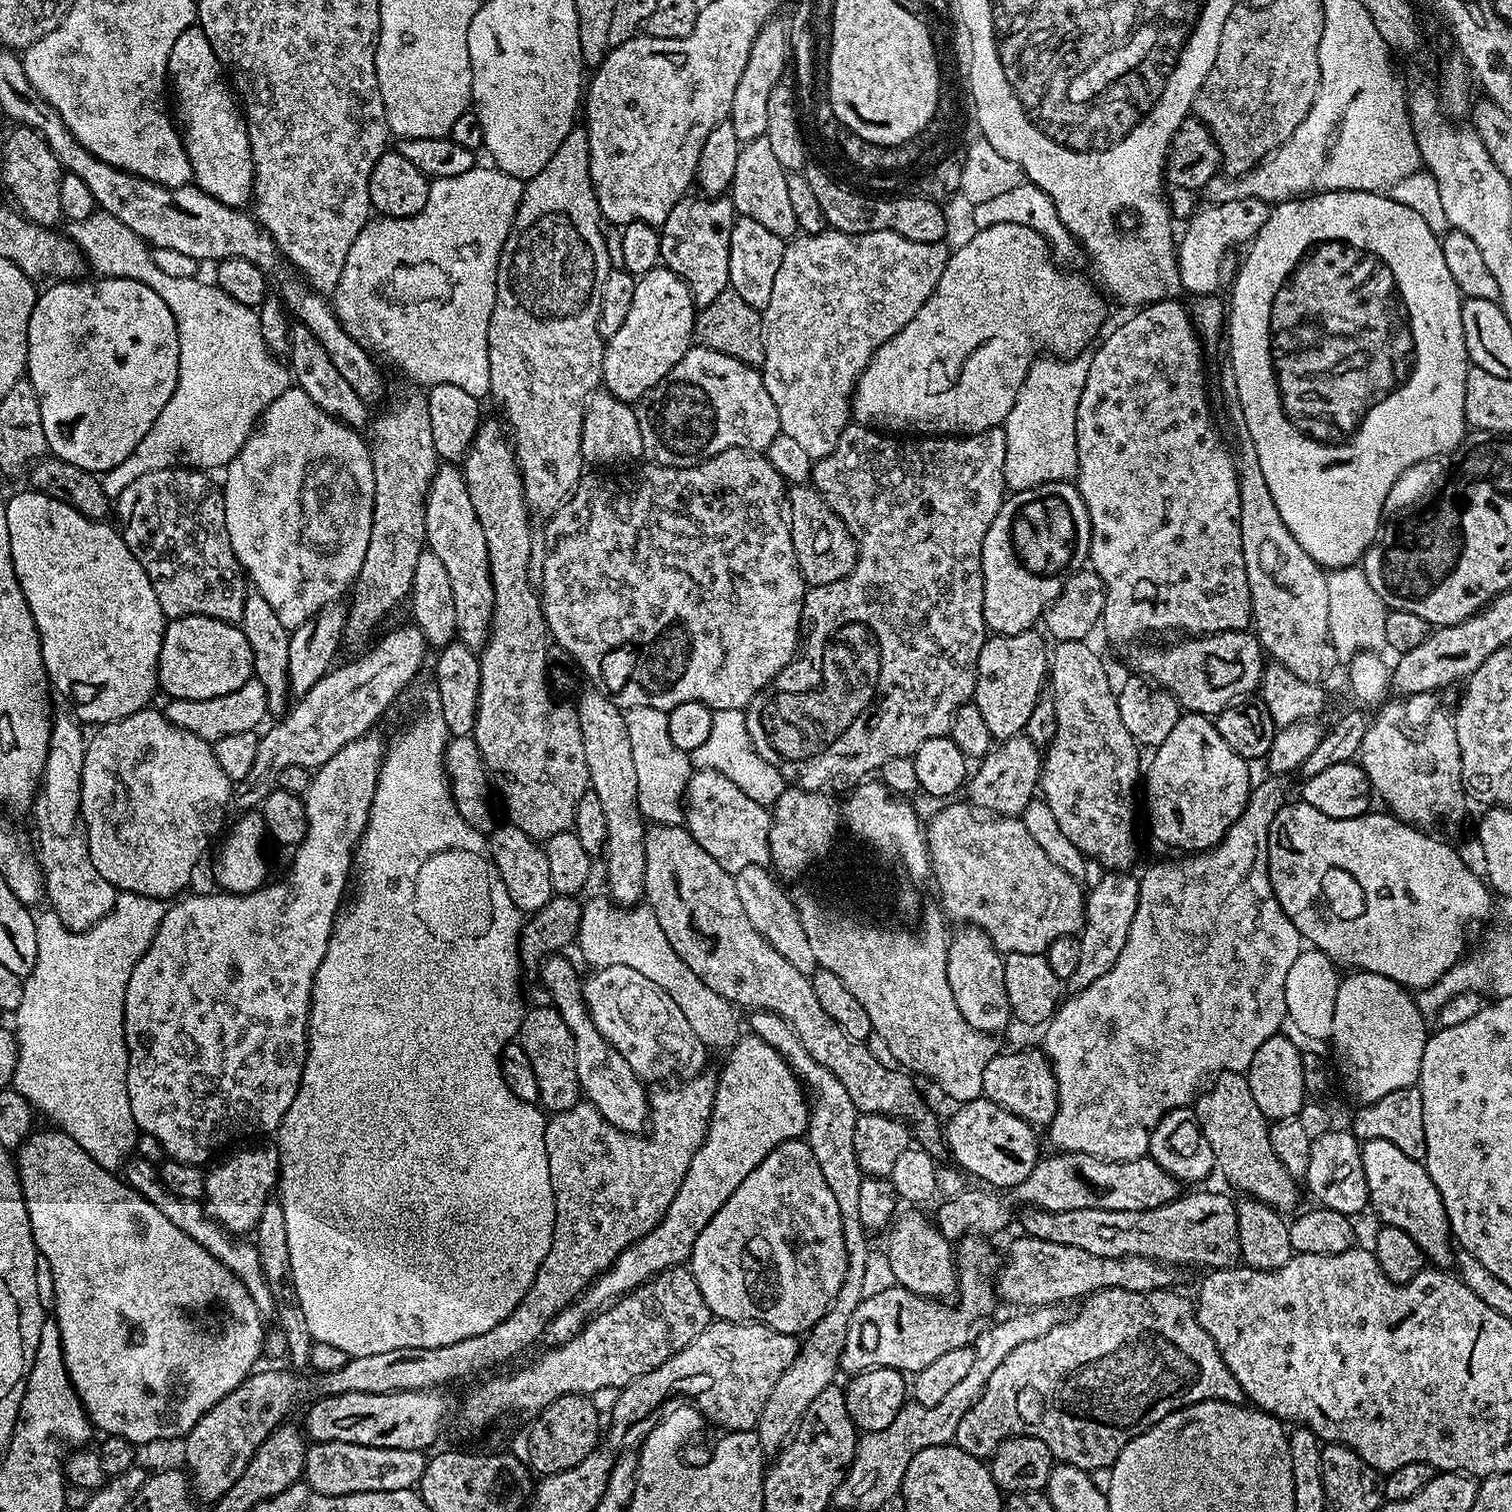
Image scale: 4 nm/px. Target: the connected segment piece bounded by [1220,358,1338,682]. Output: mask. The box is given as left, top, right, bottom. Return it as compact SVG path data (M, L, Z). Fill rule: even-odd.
M1224 358L1220 364L1220 390L1224 394L1224 406L1228 410L1228 420L1232 423L1232 432L1236 435L1236 448L1234 444L1234 459L1236 461L1236 477L1238 478L1238 486L1240 487L1240 533L1242 534L1242 558L1246 562L1246 582L1250 586L1250 598L1252 599L1252 624L1254 625L1254 634L1260 640L1260 647L1275 663L1286 666L1286 670L1290 670L1290 674L1294 674L1303 680L1313 682L1323 681L1323 676L1328 676L1332 672L1332 667L1338 664L1338 657L1332 639L1330 638L1330 630L1328 629L1328 615L1330 614L1330 594L1328 593L1328 578L1325 569L1314 562L1314 558L1310 558L1310 554L1306 554L1306 550L1302 550L1302 546L1298 546L1298 538L1294 538L1294 534L1290 534L1290 530L1286 526L1286 522L1282 522L1282 514L1278 514L1278 506L1274 506L1274 494L1270 494L1270 486L1266 486L1266 477L1262 474L1262 466L1258 462L1258 450L1254 450L1254 438L1250 438L1250 429L1246 427L1246 414L1242 414L1242 402L1238 398L1238 378L1234 378L1234 370L1232 369L1231 359Z

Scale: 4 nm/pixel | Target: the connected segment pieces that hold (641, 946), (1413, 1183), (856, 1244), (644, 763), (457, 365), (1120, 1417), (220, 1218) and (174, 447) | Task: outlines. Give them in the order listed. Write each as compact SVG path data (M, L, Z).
M601 894L597 900L583 905L581 914L578 945L584 960L592 964L593 969L606 966L630 966L638 974L646 974L650 982L658 982L674 1002L686 1014L690 1030L698 1034L704 1047L709 1050L724 1048L730 1050L739 1042L742 1035L737 1009L726 998L714 994L684 963L670 946L658 918L654 918L651 908L647 906L617 906L607 895Z
M1381 1140L1363 1141L1360 1154L1362 1170L1366 1172L1368 1203L1376 1211L1381 1225L1406 1230L1424 1251L1433 1265L1448 1266L1454 1260L1454 1237L1448 1227L1446 1210L1438 1194L1438 1186L1430 1178L1428 1169L1414 1158L1406 1158L1398 1146Z
M759 1010L753 1011L751 1016L751 1035L774 1046L774 1050L782 1054L784 1061L792 1067L792 1071L800 1077L805 1089L810 1093L812 1101L806 1139L818 1162L818 1170L822 1170L822 1178L826 1178L826 1186L830 1186L834 1199L838 1201L838 1214L842 1214L842 1236L846 1238L848 1259L846 1278L842 1278L842 1290L838 1290L826 1314L822 1314L816 1325L808 1329L796 1360L784 1371L782 1378L774 1382L774 1390L770 1390L766 1406L762 1406L762 1414L754 1429L756 1438L761 1440L765 1453L776 1454L788 1443L806 1410L810 1410L810 1402L814 1402L814 1398L818 1398L818 1394L822 1394L822 1390L826 1390L826 1386L830 1386L837 1379L836 1372L838 1373L840 1368L840 1355L848 1337L850 1318L854 1318L854 1310L858 1310L864 1300L862 1278L865 1277L866 1260L870 1253L870 1233L862 1226L862 1217L858 1211L860 1187L866 1177L860 1171L858 1158L854 1154L854 1130L858 1113L854 1102L850 1102L850 1094L846 1094L846 1086L842 1086L842 1082L838 1082L838 1078L834 1078L834 1074L826 1070L826 1066L814 1062L814 1058L806 1054L784 1017Z
M638 706L624 712L624 721L626 734L630 738L630 751L634 754L634 774L638 778L641 813L676 812L679 808L681 811L694 765L689 753L678 750L674 742L670 742L668 713L650 706Z
M477 166L466 170L466 174L458 174L458 178L442 178L432 180L428 185L428 197L426 206L413 216L406 218L394 218L393 216L380 216L369 219L368 225L360 231L358 238L350 246L346 254L346 262L342 270L342 278L338 285L339 295L344 295L350 303L356 304L356 308L362 315L368 316L368 324L372 327L372 340L376 344L396 343L400 352L392 356L392 360L409 376L412 381L420 386L434 384L449 384L466 390L466 394L477 398L487 397L490 393L490 358L488 357L488 327L490 326L490 314L494 310L496 301L496 275L498 274L498 262L502 254L502 246L506 242L508 232L516 217L516 211L520 205L520 199L524 193L525 181L514 178L510 174L501 172L495 166L483 168Z
M1103 1288L1100 1292L1092 1293L1080 1306L1076 1316L1070 1317L1069 1320L1061 1319L1040 1338L1022 1342L1022 1346L1014 1346L1014 1350L1010 1350L1010 1354L1006 1354L1002 1366L998 1366L998 1370L994 1370L994 1374L990 1376L990 1382L986 1382L983 1394L976 1399L970 1410L966 1410L962 1422L958 1422L954 1441L956 1447L966 1450L966 1454L971 1456L990 1458L996 1453L997 1446L1003 1440L1009 1440L1011 1436L1029 1436L1046 1442L1046 1446L1052 1451L1052 1455L1057 1461L1073 1464L1075 1468L1082 1468L1091 1474L1096 1468L1111 1468L1112 1463L1118 1458L1118 1454L1122 1454L1122 1450L1132 1439L1140 1436L1146 1430L1150 1430L1155 1424L1162 1422L1162 1418L1166 1418L1172 1412L1177 1412L1180 1408L1197 1404L1203 1400L1225 1400L1228 1404L1245 1403L1246 1397L1242 1386L1238 1386L1234 1374L1230 1374L1218 1346L1214 1346L1214 1338L1210 1338L1210 1334L1206 1334L1206 1330L1198 1322L1193 1301L1179 1296L1176 1290L1131 1292L1125 1288Z
M240 1148L230 1153L221 1164L215 1164L207 1169L205 1175L203 1199L206 1201L208 1215L230 1233L251 1233L262 1216L264 1204L270 1200L280 1179L279 1148Z
M103 210L91 212L85 220L73 220L67 225L66 235L79 246L88 267L97 277L117 276L118 278L130 278L134 282L142 282L170 306L170 314L174 314L174 322L178 330L178 382L170 402L158 414L158 422L134 446L130 458L126 462L118 462L108 472L100 476L100 485L105 494L115 498L122 494L130 482L135 482L142 474L148 474L154 470L171 468L177 463L180 455L188 456L187 463L196 470L212 470L208 468L227 469L228 463L242 450L242 446L252 435L258 421L265 410L290 386L290 372L283 363L278 362L277 357L269 352L266 342L262 338L260 329L260 317L257 309L247 308L234 298L216 287L215 283L203 284L200 280L191 280L188 276L171 276L163 272L152 261L149 245L130 226L118 222L114 214Z

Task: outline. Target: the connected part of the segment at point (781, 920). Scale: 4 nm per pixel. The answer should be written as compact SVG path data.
M747 864L741 872L735 873L738 898L742 898L742 910L746 910L750 922L754 922L754 930L758 930L758 934L762 934L786 962L792 963L798 970L812 974L816 972L818 965L814 949L806 939L806 930L802 930L793 897L788 897L780 889L781 881L771 871L768 873L768 870L759 864Z

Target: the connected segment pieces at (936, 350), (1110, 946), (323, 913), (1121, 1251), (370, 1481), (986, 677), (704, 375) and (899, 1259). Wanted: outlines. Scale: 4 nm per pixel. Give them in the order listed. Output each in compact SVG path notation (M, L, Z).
M992 224L988 228L979 229L966 246L955 249L949 255L946 270L942 270L942 278L938 278L938 286L932 291L932 296L922 306L922 310L918 310L918 314L910 318L910 322L897 336L890 338L875 352L866 370L860 375L856 391L852 393L851 419L857 424L867 425L876 422L872 420L885 420L888 424L905 424L906 427L913 428L916 431L913 433L916 434L972 436L976 432L1001 427L1014 406L1018 390L1028 377L1028 368L1033 362L1034 354L1045 352L1057 358L1079 356L1096 335L1097 337L1101 335L1100 327L1104 324L1105 297L1101 289L1091 279L1088 281L1086 277L1079 276L1076 272L1063 272L1062 269L1056 268L1048 244L1049 241L1041 232L1036 232L1025 224Z
M1108 870L1105 876L1086 892L1084 901L1084 927L1078 939L1082 946L1082 954L1074 974L1066 981L1069 993L1075 994L1086 990L1102 974L1106 974L1118 962L1118 954L1122 954L1122 946L1126 946L1126 938L1130 934L1130 922L1134 922L1134 914L1138 910L1140 897L1140 881L1124 870Z
M367 734L360 736L356 740L351 741L348 745L342 746L342 748L338 750L328 762L311 773L308 781L308 788L302 793L304 809L306 810L306 822L308 823L306 838L302 838L302 842L295 845L293 852L296 853L292 856L292 873L290 873L281 884L269 883L267 886L263 886L248 895L232 895L229 892L216 890L214 891L215 893L213 896L188 896L185 900L174 905L173 908L171 905L171 907L165 911L164 918L160 923L150 946L146 950L146 954L136 963L134 970L130 974L130 982L126 986L125 994L124 1026L125 1044L128 1047L129 1054L126 1087L129 1090L131 1113L134 1114L134 1122L139 1128L139 1131L145 1132L146 1134L154 1134L154 1138L158 1138L158 1142L162 1142L165 1157L171 1158L177 1164L204 1166L213 1159L211 1156L214 1155L223 1144L228 1144L231 1140L240 1140L243 1136L264 1136L267 1132L268 1135L275 1133L276 1129L279 1128L280 1123L282 1122L282 1118L286 1114L286 1110L290 1110L290 1102L294 1102L294 1094L298 1094L298 1090L300 1089L300 1079L302 1078L302 1070L304 1069L304 1059L308 1057L308 1019L312 1013L312 987L314 986L314 978L318 974L318 966L322 966L322 958L326 958L326 950L328 949L328 943L332 937L332 930L338 919L338 913L341 911L342 901L345 899L344 887L346 887L347 884L349 887L350 884L350 873L354 868L356 845L360 843L360 835L364 833L364 827L368 824L368 811L372 805L374 790L376 789L376 783L378 782L378 774L380 773L380 766L386 751L385 745L383 743L380 745L379 738L374 735L375 734Z
M1192 1192L1181 1194L1169 1204L1154 1210L1062 1210L1047 1212L1031 1206L1023 1209L1020 1224L1027 1235L1078 1246L1088 1254L1108 1258L1141 1256L1158 1260L1161 1264L1181 1266L1193 1264L1203 1270L1234 1268L1241 1263L1238 1240L1237 1201L1220 1192Z
M321 1440L307 1445L303 1479L309 1488L327 1496L415 1489L424 1473L425 1463L425 1453L418 1450L394 1450L354 1442Z
M1036 630L1009 636L992 634L985 639L982 654L978 654L974 702L978 706L978 710L982 710L982 719L986 721L986 727L990 730L993 741L999 742L1021 735L1026 722L1030 722L1030 714L1034 714L1034 706L1040 701L1040 697L1045 691L1046 677L1050 672L1050 652L1047 647L1044 649L1045 637L1041 636L1036 633Z
M699 346L689 347L688 353L674 365L670 370L670 374L666 374L666 378L662 378L662 382L658 382L648 391L647 396L638 401L636 417L638 418L638 426L642 430L643 459L654 464L670 466L671 468L693 468L698 466L702 460L708 460L714 454L722 454L722 450L730 450L731 448L768 450L764 448L770 447L775 442L776 436L779 437L781 435L778 406L774 406L774 398L770 398L770 390L766 390L763 375L753 365L744 364L730 354L722 354L718 350L710 350Z
M920 1210L901 1211L893 1219L890 1231L887 1233L888 1246L886 1253L897 1285L910 1290L916 1296L929 1298L955 1297L958 1292L958 1277L956 1274L956 1258L953 1241L937 1230L935 1223L928 1220Z

